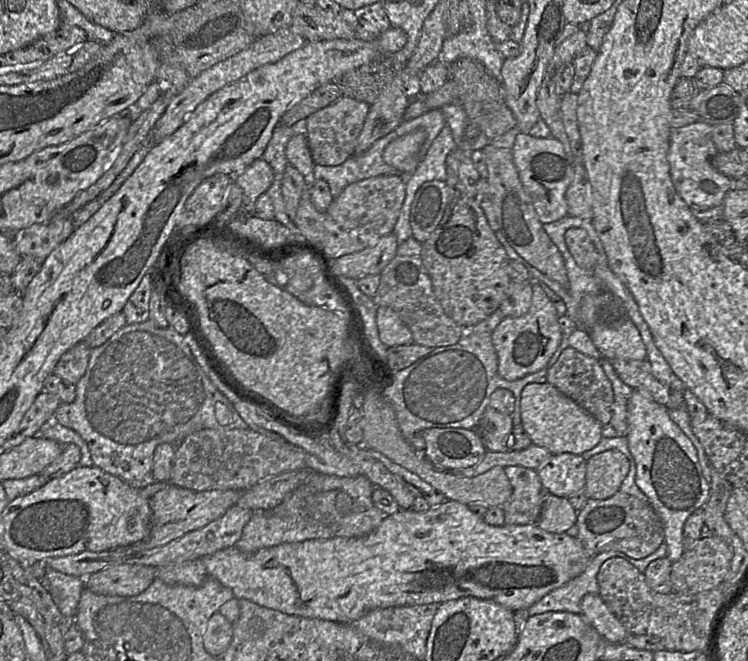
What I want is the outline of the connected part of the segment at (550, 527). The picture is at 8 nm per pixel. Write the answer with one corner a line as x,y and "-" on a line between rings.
546,494
536,524
546,532
560,534
576,523
577,514
568,498

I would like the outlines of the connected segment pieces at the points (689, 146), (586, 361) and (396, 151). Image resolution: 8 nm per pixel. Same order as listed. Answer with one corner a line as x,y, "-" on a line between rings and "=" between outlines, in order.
704,121
671,129
668,163
670,178
681,199
700,222
723,218
724,198
731,191
731,179
717,171
711,158
717,153
712,140
712,125
=
569,346
548,370
546,378
549,384
592,414
602,425
610,424
613,390
600,359
590,357
=
416,130
389,143
383,151
383,160
403,176
409,176
419,162
419,152
426,139
423,130

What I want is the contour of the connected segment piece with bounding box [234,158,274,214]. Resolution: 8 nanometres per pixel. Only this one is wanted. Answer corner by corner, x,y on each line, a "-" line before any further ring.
262,158
255,160
240,175
234,177
234,182
243,191
242,210
251,214
256,200
274,182
274,172

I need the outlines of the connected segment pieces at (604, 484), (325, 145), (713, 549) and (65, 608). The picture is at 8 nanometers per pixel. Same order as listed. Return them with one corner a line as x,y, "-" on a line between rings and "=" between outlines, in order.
620,451
597,453
586,460
584,492
588,498
609,498
619,491
628,471
629,461
=
341,97
305,119
307,143
315,165
338,166
354,155
369,108
370,105
365,102
=
703,534
691,548
686,549
681,557
672,563
672,591
680,594
696,594
716,587
727,575
732,556
732,548
726,541
=
49,569
39,579
66,619
74,618
81,595
85,590
84,580
57,570

